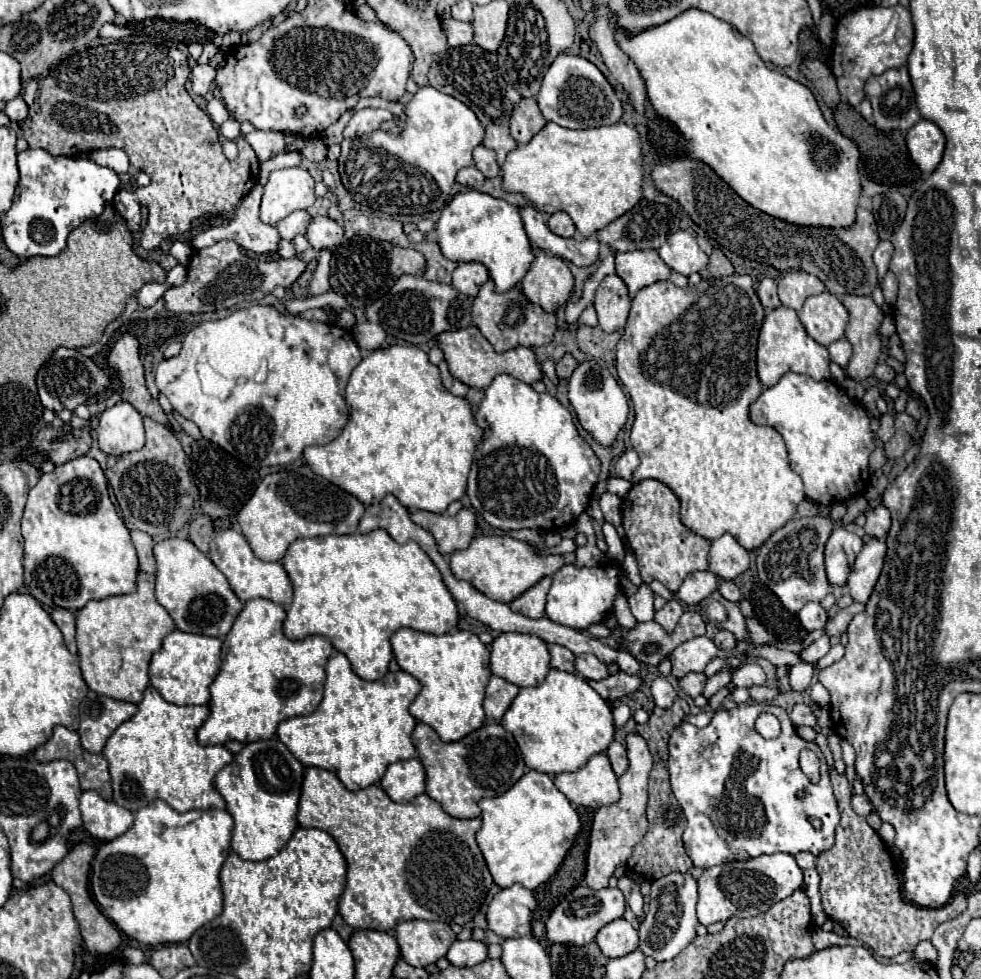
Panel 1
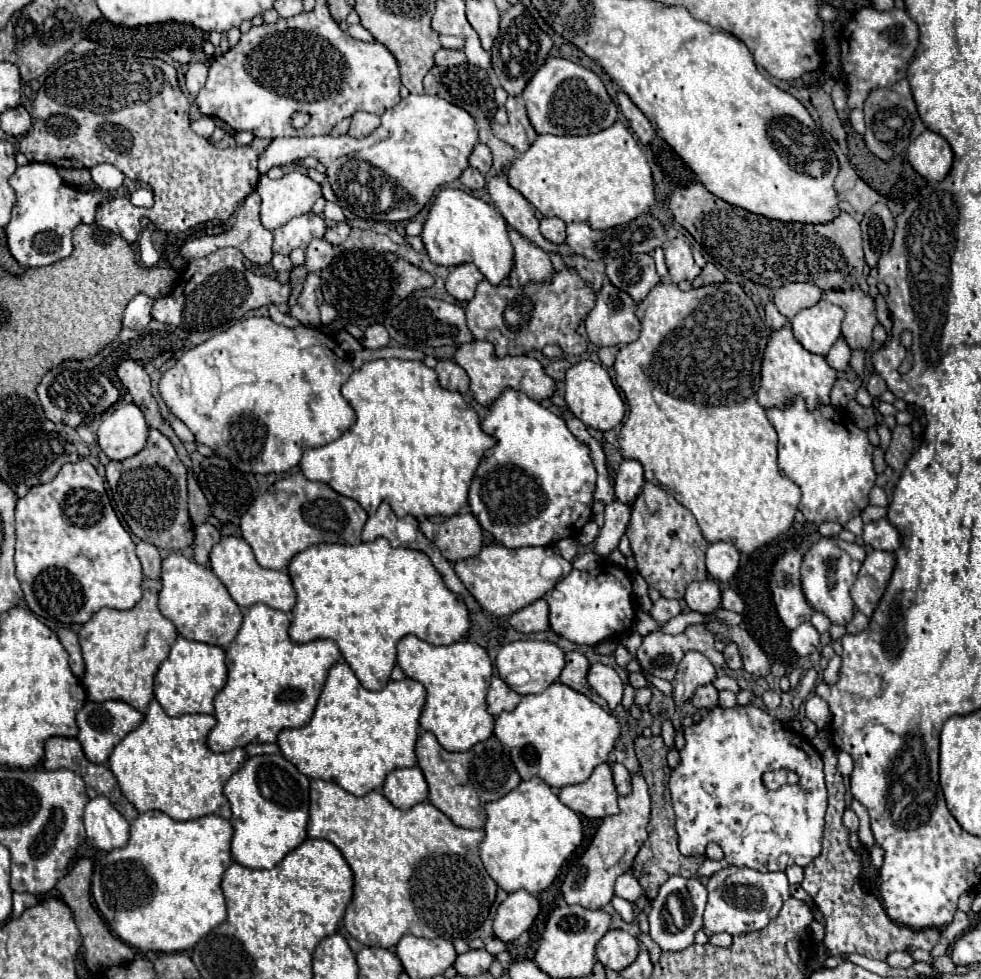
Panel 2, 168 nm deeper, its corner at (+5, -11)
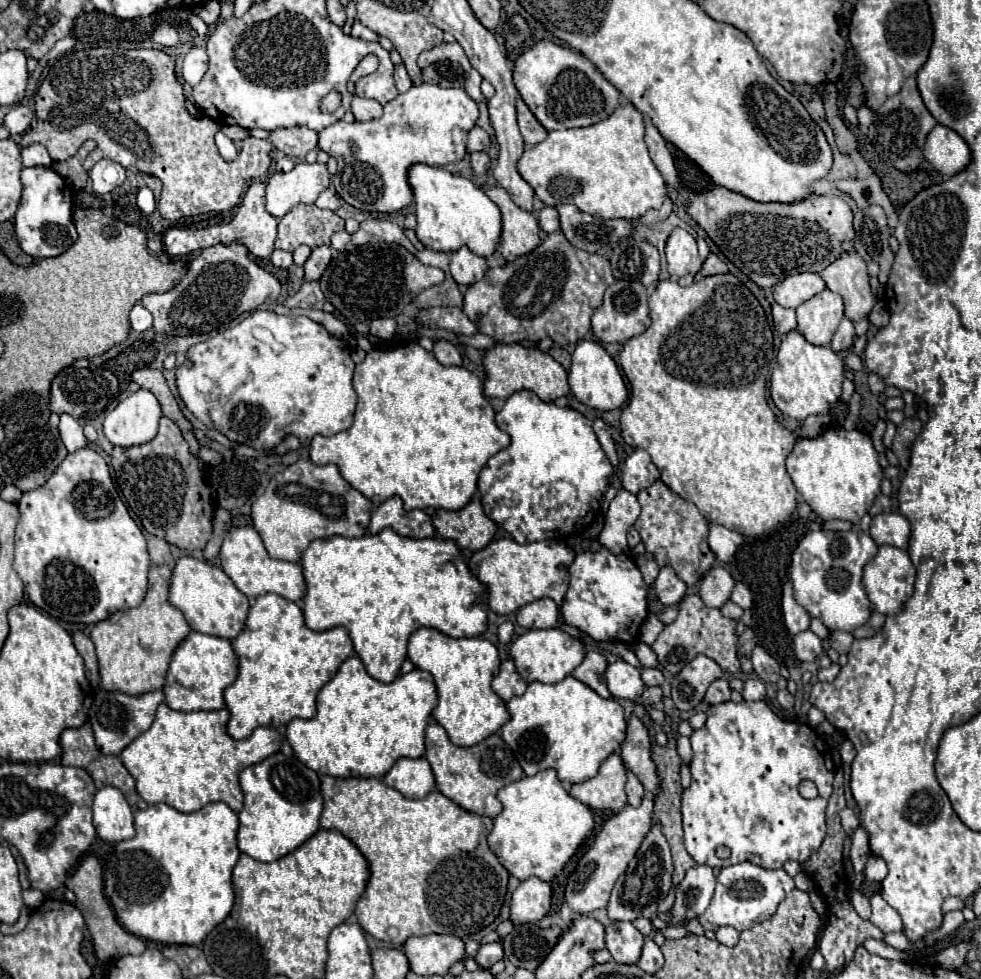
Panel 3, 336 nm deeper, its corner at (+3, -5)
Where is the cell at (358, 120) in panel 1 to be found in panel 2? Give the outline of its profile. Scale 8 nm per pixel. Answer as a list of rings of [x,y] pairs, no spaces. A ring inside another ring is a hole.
[[[354,113],[352,115],[352,123],[350,123],[350,135],[352,137],[364,137],[370,135],[376,127],[380,125],[380,117],[374,113]]]

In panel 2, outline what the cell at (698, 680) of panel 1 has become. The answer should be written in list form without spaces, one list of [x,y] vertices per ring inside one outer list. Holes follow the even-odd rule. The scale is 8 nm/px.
[[[704,685],[696,689],[696,695],[692,697],[692,705],[698,709],[714,709],[718,707],[718,691],[714,685]]]

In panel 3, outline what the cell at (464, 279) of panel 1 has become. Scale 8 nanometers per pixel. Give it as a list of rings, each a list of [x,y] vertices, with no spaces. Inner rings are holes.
[[[460,247],[458,251],[452,253],[450,259],[450,273],[458,285],[474,285],[484,277],[488,271],[486,259],[474,255],[468,247]]]

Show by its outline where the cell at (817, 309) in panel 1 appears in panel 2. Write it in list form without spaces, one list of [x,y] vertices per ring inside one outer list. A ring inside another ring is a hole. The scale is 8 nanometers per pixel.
[[[820,299],[814,307],[800,311],[790,323],[794,327],[794,337],[804,349],[816,355],[826,355],[840,337],[842,321],[844,309]]]

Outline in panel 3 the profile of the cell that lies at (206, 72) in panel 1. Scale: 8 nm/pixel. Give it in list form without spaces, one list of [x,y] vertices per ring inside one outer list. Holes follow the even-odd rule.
[[[192,47],[190,53],[184,59],[184,67],[182,67],[182,77],[186,83],[190,83],[192,87],[198,85],[198,81],[202,81],[204,73],[208,69],[208,55],[204,47]]]

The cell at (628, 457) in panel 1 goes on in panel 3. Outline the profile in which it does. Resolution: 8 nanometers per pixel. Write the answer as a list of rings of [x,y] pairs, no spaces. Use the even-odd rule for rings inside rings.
[[[636,449],[622,467],[622,487],[630,493],[638,493],[646,487],[650,487],[660,477],[656,465],[650,461],[650,455],[646,451]]]

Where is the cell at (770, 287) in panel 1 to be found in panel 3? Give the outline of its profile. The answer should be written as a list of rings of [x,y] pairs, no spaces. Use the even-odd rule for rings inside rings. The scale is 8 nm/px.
[[[778,303],[772,305],[772,319],[774,319],[774,329],[778,333],[788,333],[792,329],[796,329],[796,315],[794,309],[786,309]]]

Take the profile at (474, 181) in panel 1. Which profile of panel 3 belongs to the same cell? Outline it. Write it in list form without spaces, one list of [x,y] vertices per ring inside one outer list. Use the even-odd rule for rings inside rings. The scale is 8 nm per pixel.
[[[472,153],[470,155],[470,167],[476,175],[484,175],[490,167],[490,155],[488,153]]]

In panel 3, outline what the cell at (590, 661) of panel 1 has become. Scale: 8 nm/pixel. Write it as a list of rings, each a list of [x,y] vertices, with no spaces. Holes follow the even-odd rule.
[[[618,659],[606,667],[606,685],[608,685],[608,691],[612,693],[612,697],[616,697],[616,699],[622,697],[622,699],[630,699],[630,701],[634,701],[644,689],[644,683],[640,679],[640,669],[628,665],[622,659]]]

